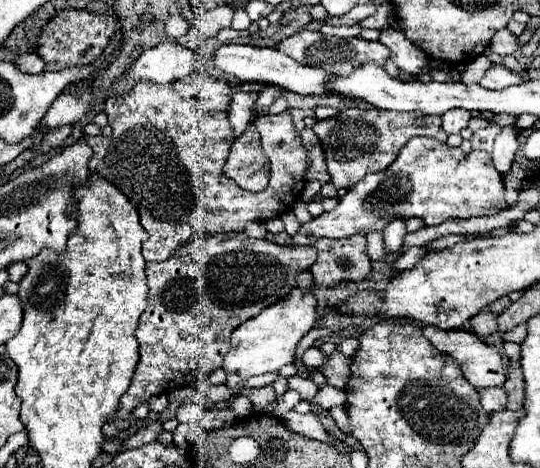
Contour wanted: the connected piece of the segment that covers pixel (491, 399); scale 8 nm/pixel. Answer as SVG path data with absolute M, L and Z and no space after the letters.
M502 388L496 390L480 390L480 402L488 414L500 412L506 408L506 392Z

